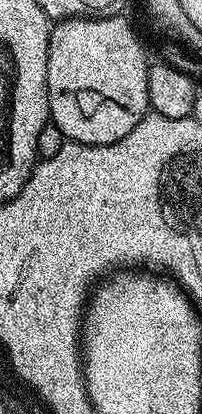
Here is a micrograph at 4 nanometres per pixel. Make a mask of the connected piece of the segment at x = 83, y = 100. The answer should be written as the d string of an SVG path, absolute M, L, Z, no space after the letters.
M124 16L111 18L65 18L52 28L48 45L46 84L48 85L48 112L53 124L70 142L91 146L105 146L122 140L149 113L148 67L150 58L144 55L144 46L136 30Z

